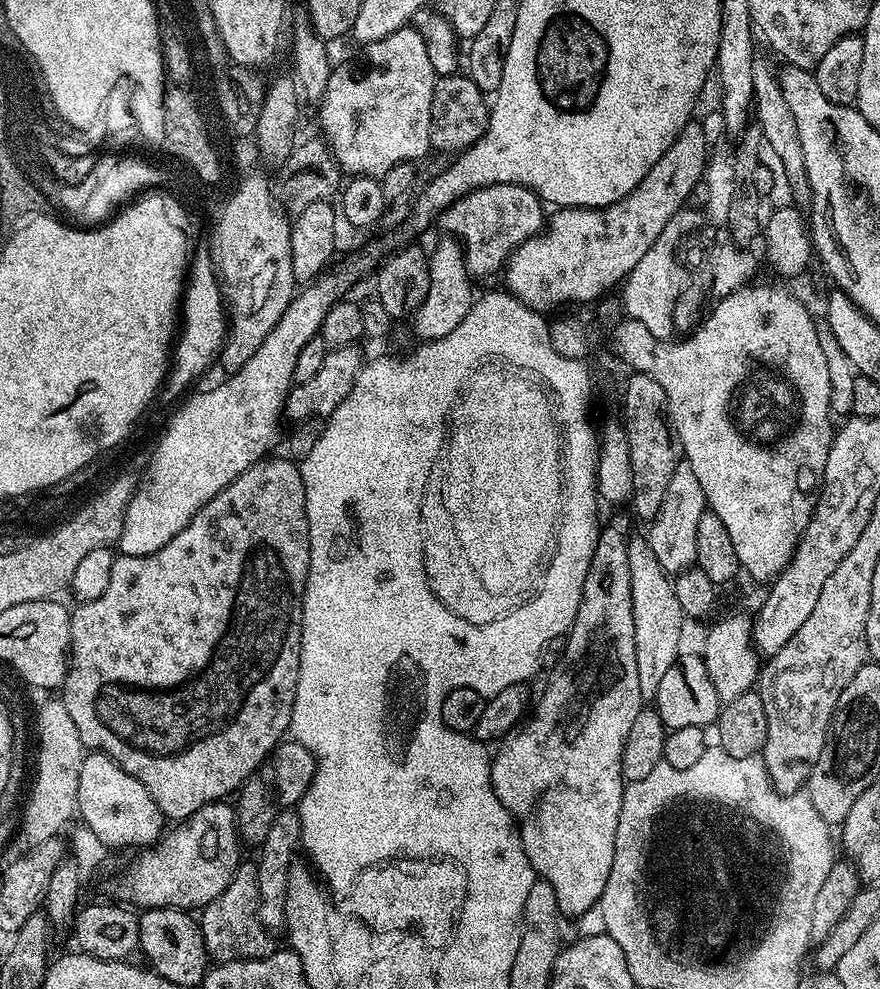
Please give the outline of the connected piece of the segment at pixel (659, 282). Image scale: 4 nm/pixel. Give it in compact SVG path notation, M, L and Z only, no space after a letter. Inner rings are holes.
M681 210L678 214L674 214L674 218L670 222L666 222L666 229L662 230L662 234L658 234L654 246L650 246L650 250L646 250L642 262L638 262L638 266L634 266L634 270L627 276L622 286L622 289L624 288L623 311L628 311L625 313L631 319L642 322L642 326L646 326L646 330L650 330L650 334L654 334L657 342L671 341L672 332L677 331L675 321L676 301L679 299L676 294L675 263L677 258L672 258L672 250L681 233L692 229L692 224L695 224L696 221L696 215L689 210Z

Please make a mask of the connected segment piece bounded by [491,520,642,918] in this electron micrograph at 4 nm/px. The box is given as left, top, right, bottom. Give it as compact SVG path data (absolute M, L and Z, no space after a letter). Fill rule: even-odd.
M622 521L606 523L599 529L596 550L586 574L585 585L582 586L581 604L574 618L572 627L566 636L562 659L551 673L552 681L544 688L540 701L535 701L534 711L499 745L492 761L492 785L502 806L514 817L520 829L520 841L526 850L526 858L530 858L535 875L541 880L550 882L554 892L558 894L558 906L565 917L579 918L592 907L599 905L602 894L606 890L606 878L610 878L610 870L614 866L614 838L618 834L618 814L622 810L622 798L626 781L622 774L622 750L626 746L626 738L630 735L630 726L634 726L634 718L638 718L642 701L638 688L638 671L635 662L634 644L634 610L631 604L630 561L627 557L630 530Z

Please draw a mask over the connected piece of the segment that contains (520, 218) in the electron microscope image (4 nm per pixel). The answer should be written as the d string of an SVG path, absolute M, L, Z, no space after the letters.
M495 184L489 188L474 188L465 196L456 197L456 201L448 208L445 208L438 217L438 224L445 228L445 233L458 238L464 249L464 261L469 273L473 277L492 276L496 271L503 269L508 263L514 249L522 246L522 242L531 239L532 236L539 236L546 224L545 205L539 196L535 196L529 188L520 184Z

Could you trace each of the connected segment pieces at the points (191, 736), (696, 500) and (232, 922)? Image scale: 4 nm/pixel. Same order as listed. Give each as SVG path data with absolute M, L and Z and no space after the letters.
M285 458L286 460L272 459L259 460L254 466L246 469L233 484L226 486L209 504L202 506L202 510L198 510L194 514L192 521L174 538L170 538L170 542L166 542L166 546L162 546L162 550L158 550L154 554L146 554L145 556L117 555L118 558L113 562L112 569L108 572L108 581L105 582L104 589L100 592L100 597L97 600L88 600L85 604L78 605L76 609L73 607L70 612L72 617L70 622L70 642L72 647L68 661L68 673L62 685L62 699L66 706L66 711L70 714L70 719L74 722L74 726L78 726L78 738L82 738L85 749L93 752L104 752L110 758L114 758L114 762L118 762L118 766L122 766L122 770L126 770L126 774L138 778L138 782L142 782L142 786L146 786L146 790L150 790L150 798L154 798L158 810L172 822L183 822L187 820L190 814L194 814L202 806L223 801L228 798L228 795L231 797L239 789L240 785L245 784L259 769L256 767L267 756L269 759L273 755L276 745L285 739L286 733L292 726L294 694L298 690L298 674L300 673L300 627L302 626L302 606L304 605L304 583L308 577L308 563L310 562L310 534L308 533L308 519L306 518L306 490L304 489L304 479L299 467L288 458Z
M682 462L670 477L670 487L666 490L666 499L662 501L662 510L658 510L658 514L650 521L646 530L650 547L661 563L662 570L667 574L679 574L695 565L698 520L702 518L705 510L704 495L698 477L686 462Z
M240 863L230 886L199 913L200 933L213 961L225 964L231 960L257 960L277 951L278 944L272 941L273 933L260 921L260 887L256 870L255 863Z

